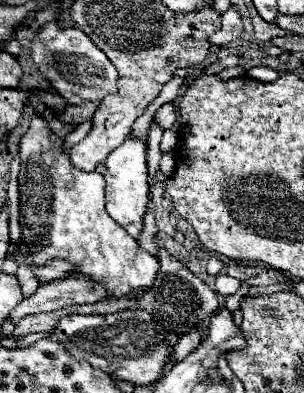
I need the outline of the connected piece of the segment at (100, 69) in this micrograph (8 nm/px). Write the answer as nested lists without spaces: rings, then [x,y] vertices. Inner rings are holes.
[[[46,23],[32,41],[32,59],[44,73],[44,77],[54,85],[54,89],[72,105],[82,105],[84,101],[92,101],[98,105],[104,95],[116,91],[116,67],[78,27],[62,29],[56,23]]]

